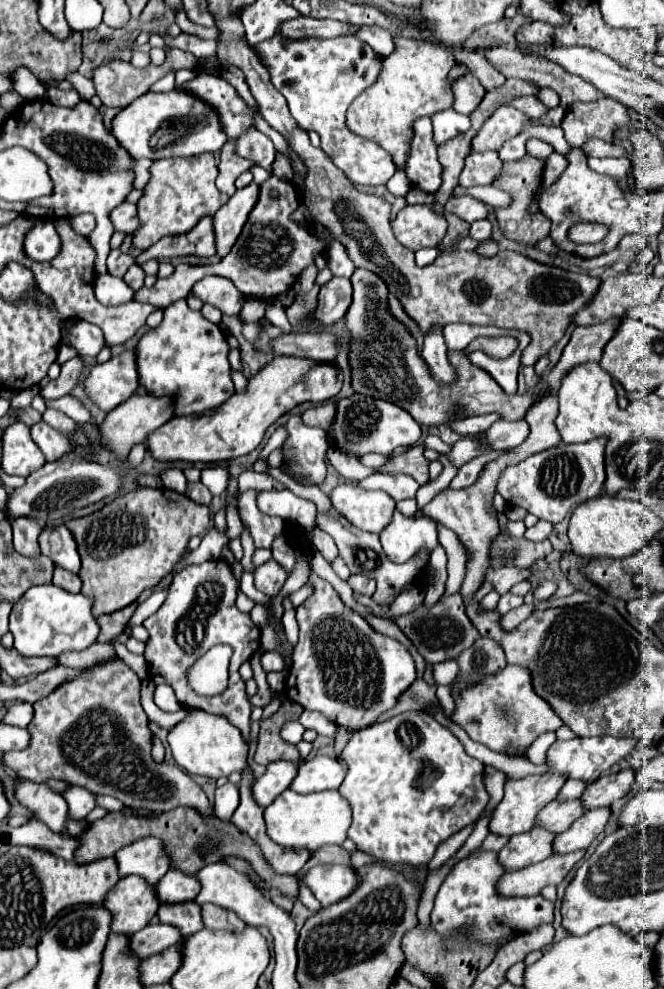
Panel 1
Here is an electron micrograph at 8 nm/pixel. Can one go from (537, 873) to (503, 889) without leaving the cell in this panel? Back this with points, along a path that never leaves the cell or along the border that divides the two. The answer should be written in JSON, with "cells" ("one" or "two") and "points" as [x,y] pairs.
{"cells":"one","points":[[520,882]]}

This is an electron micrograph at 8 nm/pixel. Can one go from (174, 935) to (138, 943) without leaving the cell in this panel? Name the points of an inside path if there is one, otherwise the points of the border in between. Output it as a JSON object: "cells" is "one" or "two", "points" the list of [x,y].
{"cells":"one","points":[[135,940]]}

